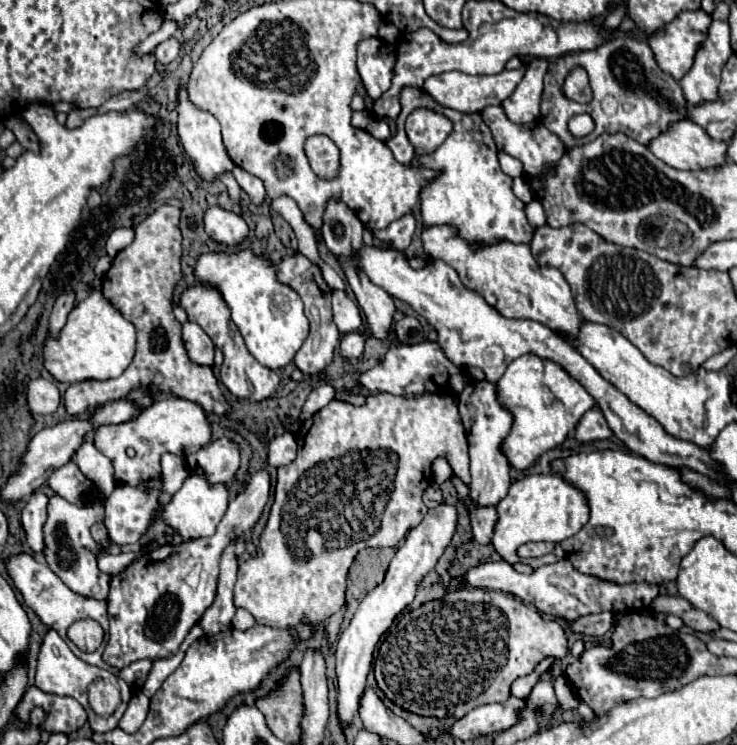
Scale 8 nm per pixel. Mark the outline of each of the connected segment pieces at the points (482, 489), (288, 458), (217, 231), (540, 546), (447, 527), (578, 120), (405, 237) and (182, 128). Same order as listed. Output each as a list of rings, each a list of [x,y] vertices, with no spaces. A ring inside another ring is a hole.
[[[471,381],[465,391],[459,395],[459,413],[461,421],[465,425],[467,441],[469,441],[469,457],[471,457],[471,485],[469,495],[473,503],[479,503],[479,507],[495,507],[503,495],[507,495],[507,489],[511,485],[509,477],[509,465],[507,459],[501,455],[499,445],[507,437],[513,417],[509,411],[505,411],[497,403],[495,385],[489,381]]]
[[[283,433],[283,435],[277,435],[271,441],[267,459],[269,459],[269,465],[271,467],[283,467],[283,465],[291,463],[295,459],[295,455],[297,455],[295,437],[291,433]]]
[[[219,207],[207,209],[203,217],[203,225],[205,225],[207,235],[225,247],[237,247],[249,235],[249,227],[241,219],[241,215],[233,211],[223,211]]]
[[[529,542],[523,547],[519,547],[519,555],[523,558],[540,557],[550,553],[554,545],[548,542]]]
[[[441,503],[435,509],[429,509],[425,519],[409,531],[409,537],[405,537],[405,543],[397,549],[387,575],[383,583],[379,583],[373,591],[365,595],[365,599],[359,603],[357,613],[353,615],[349,627],[339,635],[337,641],[337,715],[347,729],[353,723],[353,717],[359,713],[359,695],[363,695],[363,687],[367,681],[367,673],[371,671],[373,651],[381,639],[381,635],[391,627],[395,617],[415,599],[417,587],[421,579],[437,565],[437,559],[445,553],[449,547],[455,531],[457,531],[457,519],[459,511],[455,503]]]
[[[577,115],[571,123],[569,123],[569,129],[571,129],[571,135],[575,137],[585,137],[589,135],[593,129],[595,129],[595,123],[589,115]]]
[[[413,211],[403,215],[401,219],[395,219],[395,223],[391,223],[389,227],[385,229],[379,229],[379,231],[371,231],[379,241],[385,241],[389,243],[391,247],[395,247],[397,251],[405,251],[411,243],[411,237],[413,237],[413,231],[415,231],[415,215]]]
[[[181,91],[177,113],[179,113],[179,123],[177,123],[179,139],[181,139],[181,145],[183,145],[185,153],[191,157],[197,175],[199,175],[203,181],[211,183],[211,181],[217,181],[223,173],[233,171],[233,169],[235,169],[235,163],[231,161],[231,157],[229,157],[229,153],[227,153],[225,145],[223,145],[221,127],[219,127],[217,119],[215,119],[211,113],[197,109],[197,107],[187,99],[187,93],[185,93],[185,91]]]

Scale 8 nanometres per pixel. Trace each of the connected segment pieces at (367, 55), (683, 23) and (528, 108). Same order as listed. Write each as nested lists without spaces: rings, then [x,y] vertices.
[[[363,39],[357,45],[357,69],[367,93],[379,99],[391,87],[391,75],[395,75],[395,53],[383,45],[381,39]]]
[[[699,9],[699,11],[681,11],[675,17],[675,21],[665,25],[659,33],[651,35],[647,39],[647,43],[651,45],[659,67],[665,73],[673,75],[677,81],[683,79],[683,75],[691,69],[691,63],[695,61],[695,51],[699,51],[699,43],[703,43],[703,39],[707,39],[707,27],[711,27],[711,15],[707,15],[703,9]]]
[[[533,59],[527,65],[527,71],[513,95],[501,103],[509,121],[531,123],[539,119],[544,89],[543,77],[547,73],[547,65],[547,59]]]

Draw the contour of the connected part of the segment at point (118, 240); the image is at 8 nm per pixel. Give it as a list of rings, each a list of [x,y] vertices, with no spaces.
[[[121,227],[121,229],[115,229],[111,235],[109,235],[109,239],[107,239],[107,245],[105,245],[105,249],[107,249],[107,255],[113,259],[121,249],[125,249],[129,243],[133,241],[133,229],[131,227]]]

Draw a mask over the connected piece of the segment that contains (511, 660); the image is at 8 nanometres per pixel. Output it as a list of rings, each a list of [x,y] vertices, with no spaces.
[[[471,587],[449,593],[437,601],[429,601],[423,607],[405,613],[401,621],[393,623],[379,647],[379,657],[373,663],[373,671],[385,697],[405,711],[423,717],[443,719],[447,715],[461,719],[475,707],[507,701],[511,695],[511,683],[517,677],[531,673],[547,655],[553,655],[557,661],[567,655],[565,631],[557,621],[543,619],[535,609],[527,607],[513,595]]]

